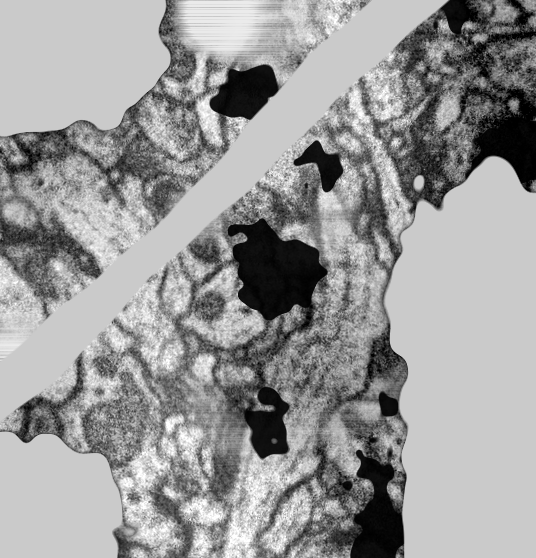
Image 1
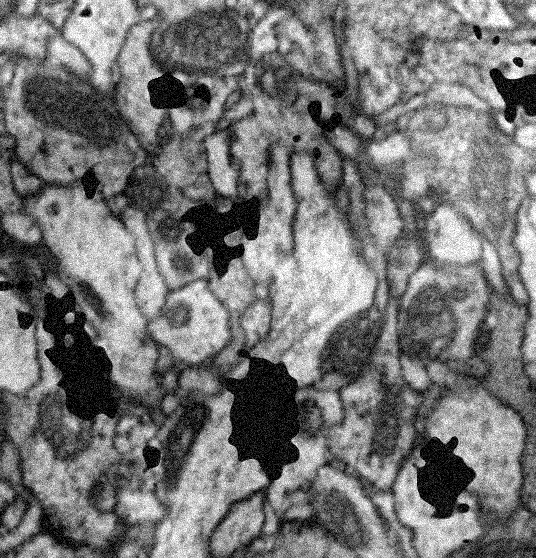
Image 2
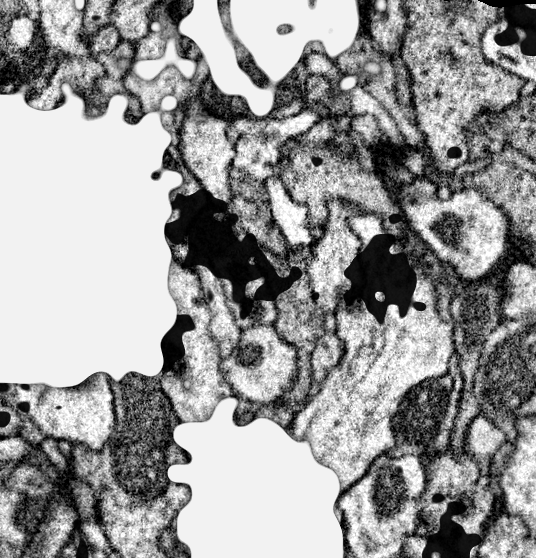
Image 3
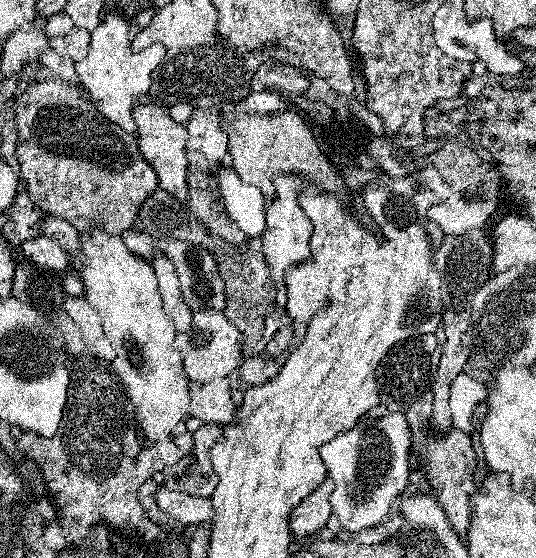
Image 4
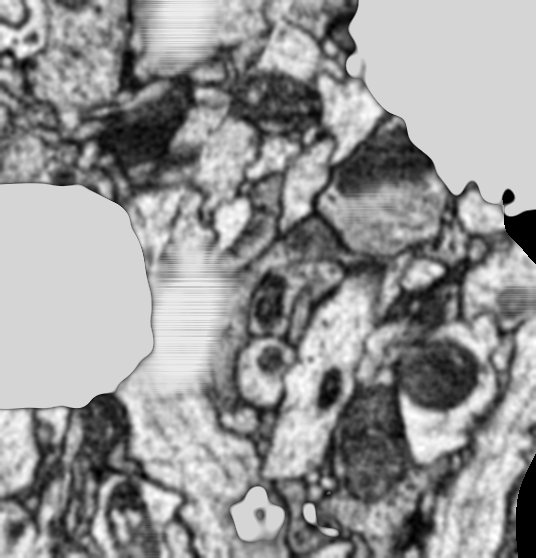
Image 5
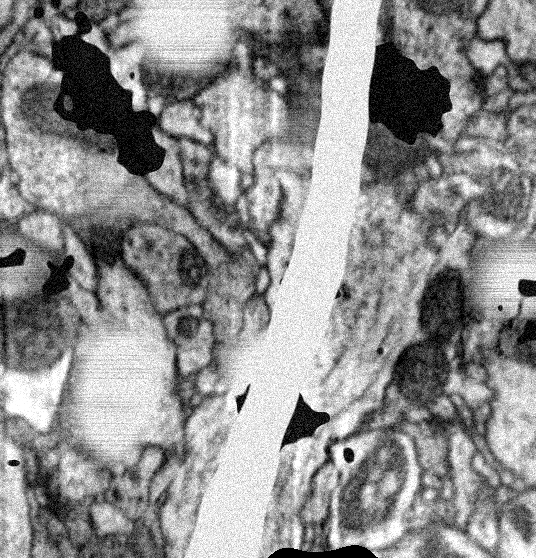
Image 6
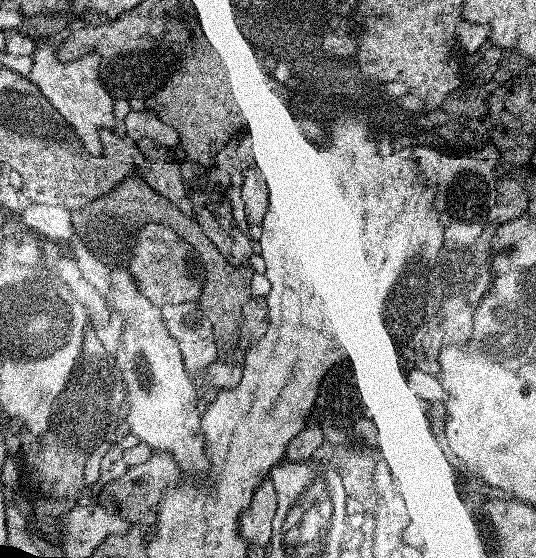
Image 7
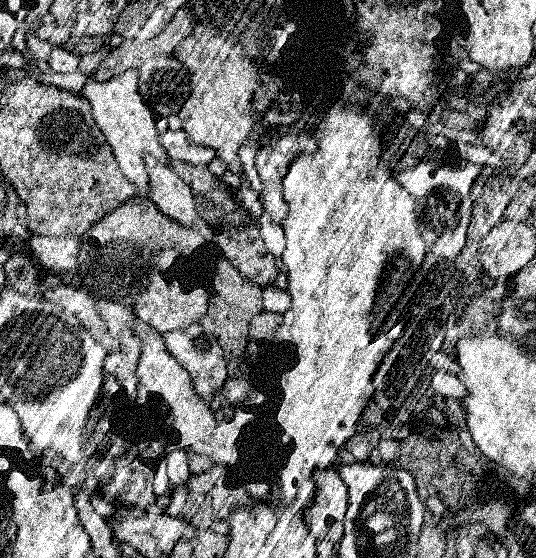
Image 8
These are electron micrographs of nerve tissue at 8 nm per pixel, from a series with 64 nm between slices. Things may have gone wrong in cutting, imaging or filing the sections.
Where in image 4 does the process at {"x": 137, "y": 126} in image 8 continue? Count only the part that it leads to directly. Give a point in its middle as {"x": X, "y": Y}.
{"x": 114, "y": 74}

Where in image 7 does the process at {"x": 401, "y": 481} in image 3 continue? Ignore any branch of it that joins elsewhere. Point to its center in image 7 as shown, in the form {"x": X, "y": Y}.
{"x": 308, "y": 526}

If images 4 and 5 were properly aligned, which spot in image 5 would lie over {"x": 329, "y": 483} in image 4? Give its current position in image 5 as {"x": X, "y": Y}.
{"x": 172, "y": 533}

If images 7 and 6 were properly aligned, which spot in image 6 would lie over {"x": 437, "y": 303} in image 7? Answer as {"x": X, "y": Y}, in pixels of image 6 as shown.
{"x": 474, "y": 300}

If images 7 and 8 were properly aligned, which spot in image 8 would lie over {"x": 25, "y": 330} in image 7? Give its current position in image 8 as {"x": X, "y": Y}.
{"x": 36, "y": 365}

